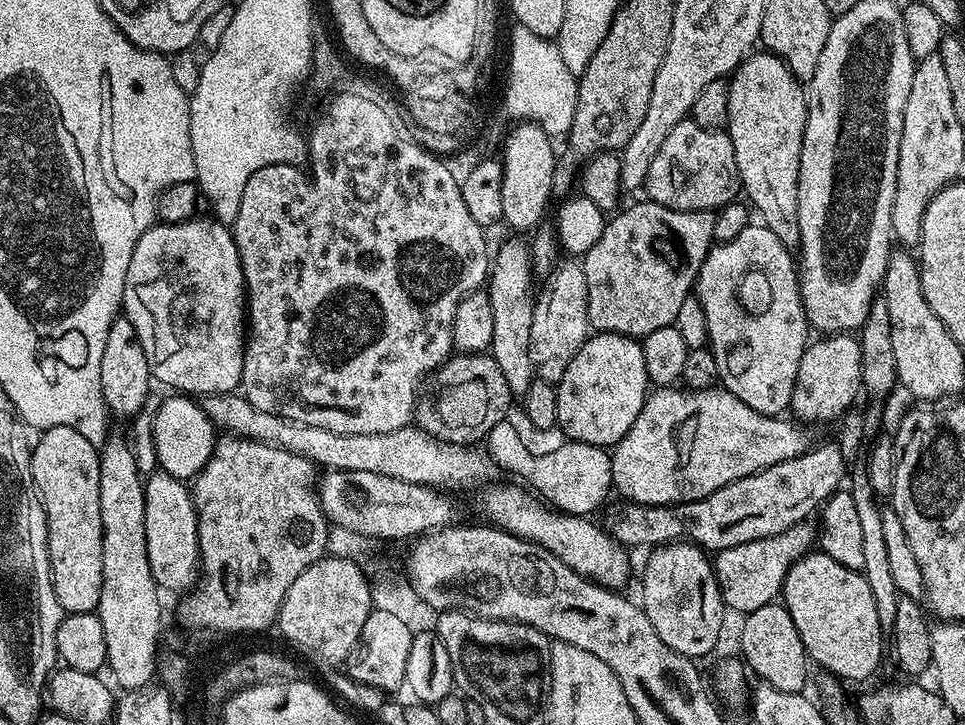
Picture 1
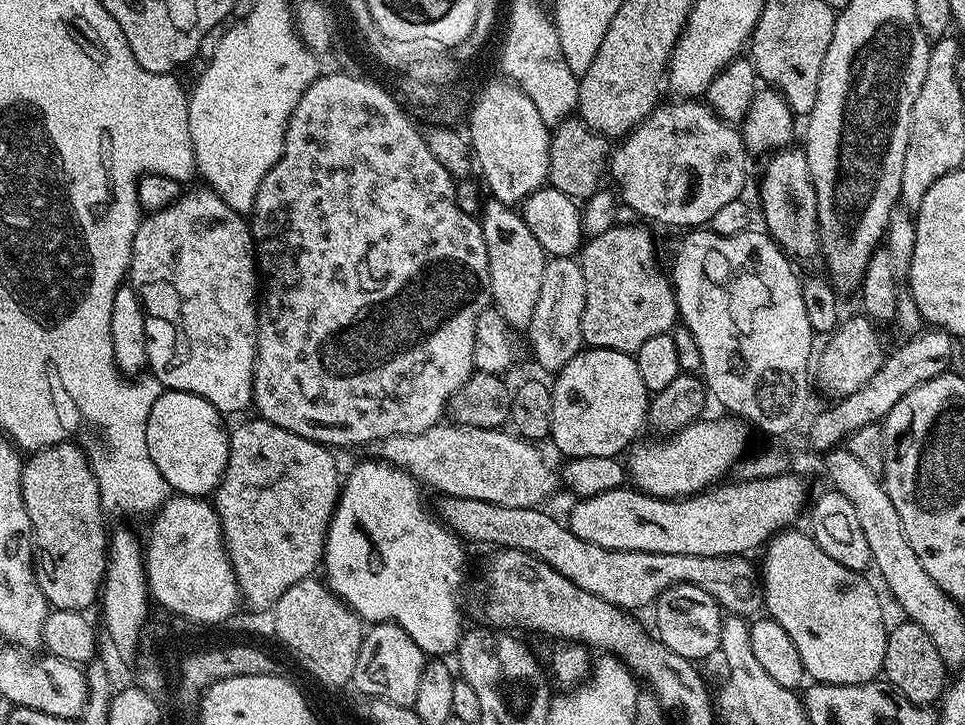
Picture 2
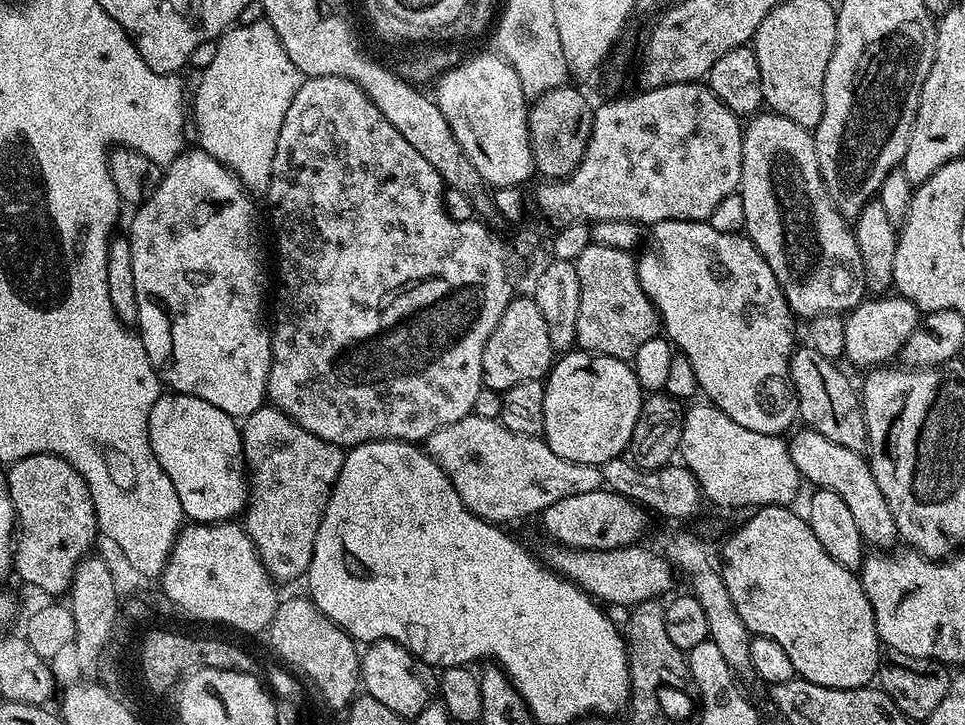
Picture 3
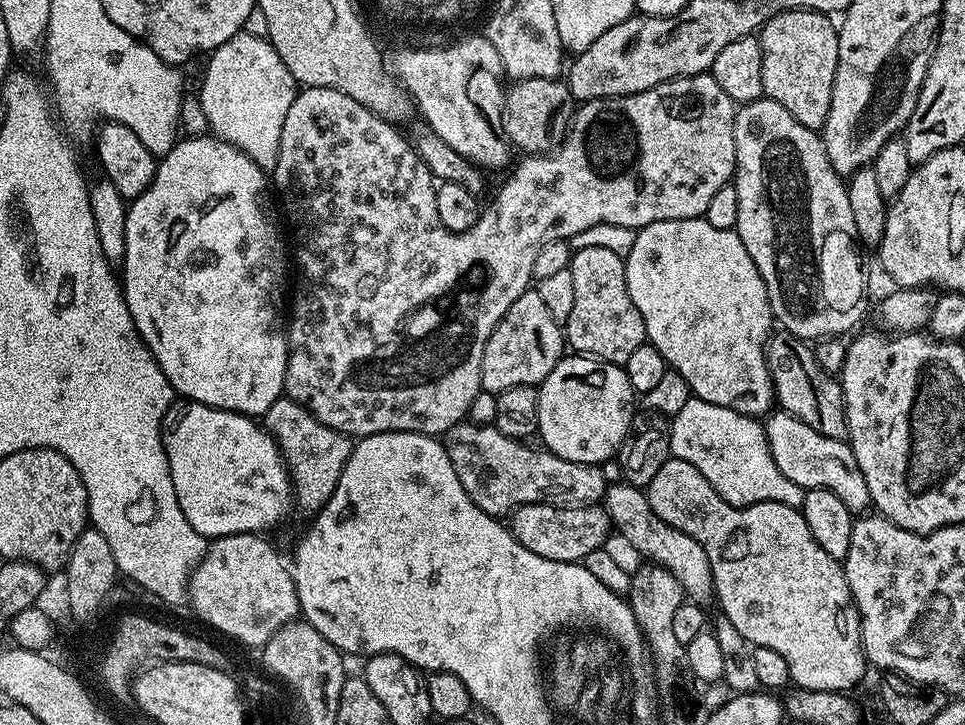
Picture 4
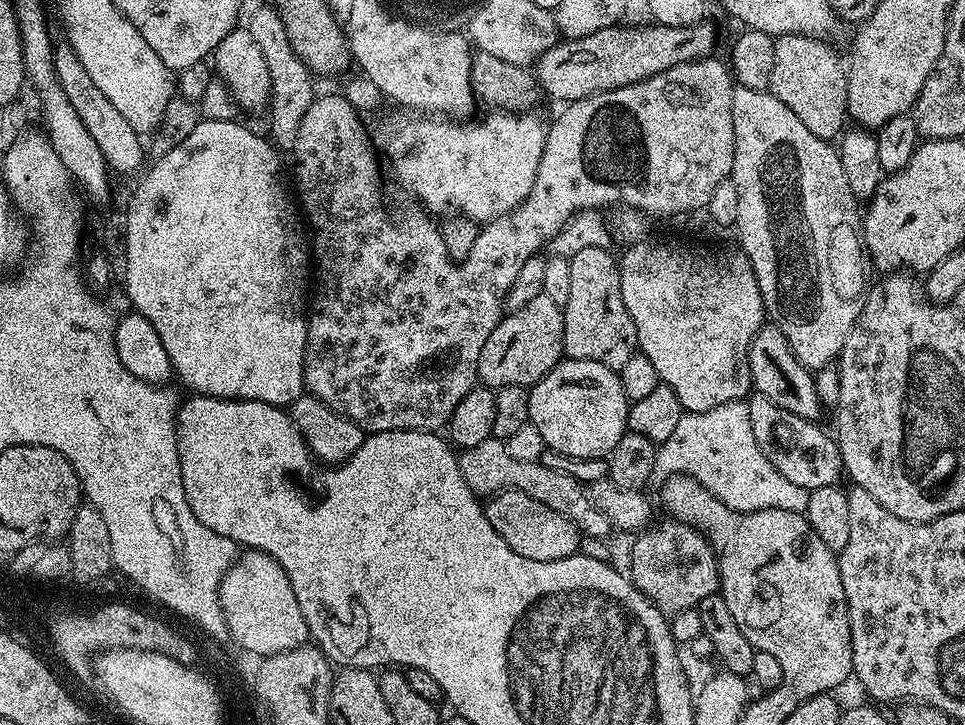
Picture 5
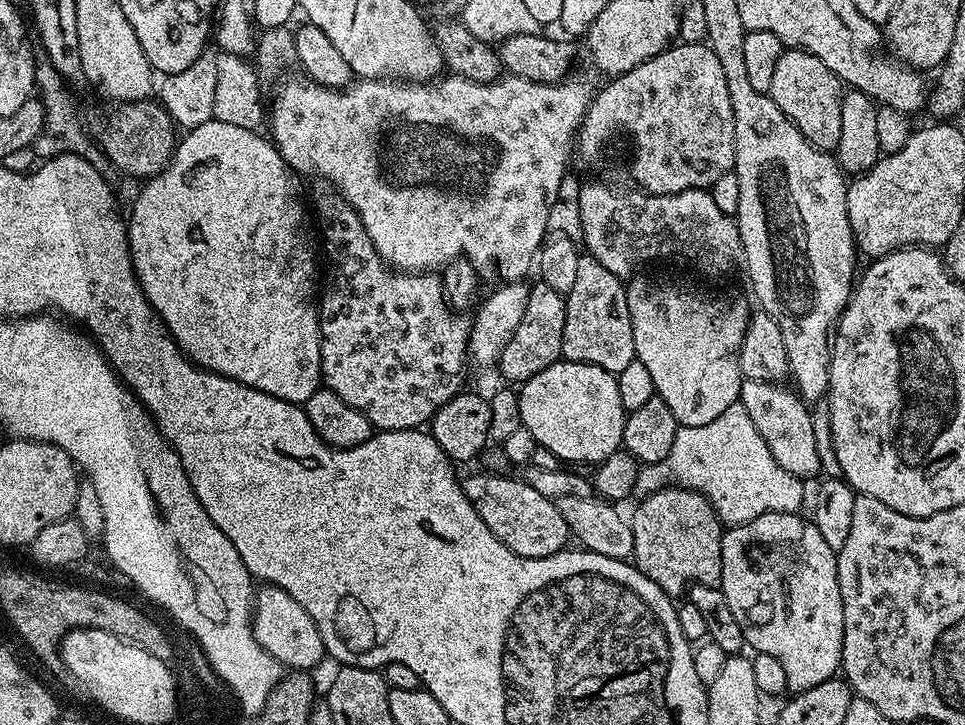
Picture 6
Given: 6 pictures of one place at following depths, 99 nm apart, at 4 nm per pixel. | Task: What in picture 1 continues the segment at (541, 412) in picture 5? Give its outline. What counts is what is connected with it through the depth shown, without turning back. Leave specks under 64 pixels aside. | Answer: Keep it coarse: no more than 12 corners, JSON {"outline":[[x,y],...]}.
{"outline":[[589,335],[556,385],[559,431],[607,449],[649,395],[641,341]]}

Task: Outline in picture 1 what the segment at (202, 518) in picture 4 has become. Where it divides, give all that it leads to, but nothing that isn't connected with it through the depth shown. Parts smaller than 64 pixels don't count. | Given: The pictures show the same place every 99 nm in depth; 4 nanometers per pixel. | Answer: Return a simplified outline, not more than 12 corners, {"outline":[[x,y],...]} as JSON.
{"outline":[[168,394],[150,435],[159,471],[188,482],[218,429],[191,395]]}

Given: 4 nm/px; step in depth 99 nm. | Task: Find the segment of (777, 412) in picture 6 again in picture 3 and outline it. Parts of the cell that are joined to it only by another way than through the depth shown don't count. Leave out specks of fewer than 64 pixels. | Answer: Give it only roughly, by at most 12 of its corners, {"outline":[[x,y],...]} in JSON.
{"outline":[[805,427],[787,441],[807,483],[846,502],[873,549],[895,549],[894,514],[867,459]]}

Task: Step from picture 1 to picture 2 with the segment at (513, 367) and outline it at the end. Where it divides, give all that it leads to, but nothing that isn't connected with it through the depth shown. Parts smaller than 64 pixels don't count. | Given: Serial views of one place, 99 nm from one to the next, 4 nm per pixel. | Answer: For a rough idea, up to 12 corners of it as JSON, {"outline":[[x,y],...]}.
{"outline":[[485,199],[478,227],[492,304],[526,330],[546,253],[511,204]]}

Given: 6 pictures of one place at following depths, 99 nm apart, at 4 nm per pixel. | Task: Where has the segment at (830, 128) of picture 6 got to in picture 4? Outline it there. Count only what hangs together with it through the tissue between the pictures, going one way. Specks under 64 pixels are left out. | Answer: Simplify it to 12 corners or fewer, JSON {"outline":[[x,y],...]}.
{"outline":[[810,8],[758,33],[767,99],[823,129],[837,25]]}

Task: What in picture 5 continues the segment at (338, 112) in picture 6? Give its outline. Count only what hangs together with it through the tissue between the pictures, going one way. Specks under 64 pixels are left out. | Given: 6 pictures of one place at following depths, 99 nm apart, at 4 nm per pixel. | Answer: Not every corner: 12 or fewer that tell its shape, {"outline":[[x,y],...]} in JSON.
{"outline":[[532,110],[392,120],[378,140],[429,213],[475,222],[530,194]]}

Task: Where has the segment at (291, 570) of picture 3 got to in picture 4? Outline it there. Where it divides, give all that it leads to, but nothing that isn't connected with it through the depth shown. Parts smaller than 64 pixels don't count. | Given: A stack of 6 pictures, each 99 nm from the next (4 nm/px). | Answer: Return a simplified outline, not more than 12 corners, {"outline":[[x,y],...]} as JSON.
{"outline":[[286,394],[264,412],[298,508],[326,506],[353,437]]}

